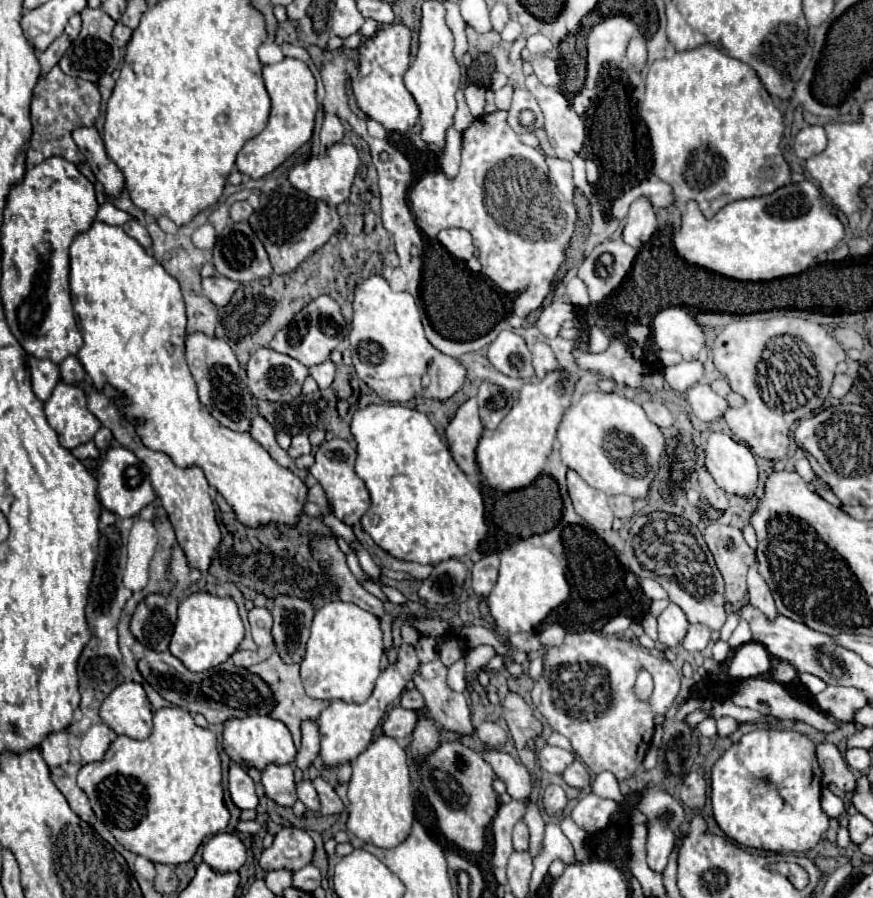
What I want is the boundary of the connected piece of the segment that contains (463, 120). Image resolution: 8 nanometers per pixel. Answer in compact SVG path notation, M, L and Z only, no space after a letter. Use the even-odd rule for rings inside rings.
M462 90L456 92L456 102L458 102L458 110L454 114L454 128L458 132L464 132L470 126L470 122L474 120L474 116L470 114L470 110L468 110L468 106L464 102L464 92Z

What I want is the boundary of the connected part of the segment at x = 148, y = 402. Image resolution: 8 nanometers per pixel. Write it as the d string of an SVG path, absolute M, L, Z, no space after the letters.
M96 220L92 228L78 234L70 246L70 288L74 312L84 338L84 346L76 358L84 366L96 390L110 384L124 394L126 402L118 404L120 412L130 424L134 424L144 446L168 454L180 468L200 466L208 484L224 496L240 524L248 528L268 526L270 522L296 526L306 502L308 486L292 470L274 462L248 432L236 432L216 422L198 400L196 382L184 360L186 310L176 278L172 278L160 262L148 256L146 250L120 226Z

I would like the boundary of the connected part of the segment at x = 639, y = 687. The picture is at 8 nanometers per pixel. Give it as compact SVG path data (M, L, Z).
M640 672L638 680L636 680L636 694L640 698L648 698L652 694L652 676L648 672Z

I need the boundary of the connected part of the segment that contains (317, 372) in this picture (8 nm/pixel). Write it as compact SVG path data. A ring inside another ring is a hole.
M326 360L326 362L318 364L318 366L312 366L312 368L310 368L310 376L316 380L318 388L324 390L324 388L328 388L328 386L332 384L332 380L334 380L334 370L336 370L334 362L332 362L332 360Z

